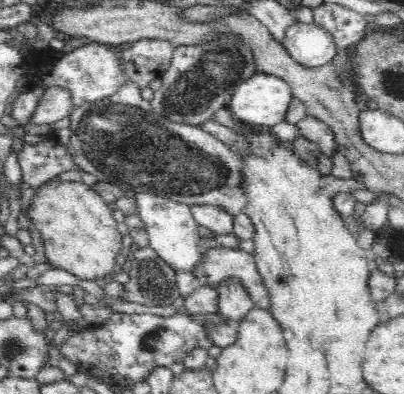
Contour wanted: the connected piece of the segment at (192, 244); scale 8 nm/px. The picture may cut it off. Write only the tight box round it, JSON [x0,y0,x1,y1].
[135,193,206,271]

